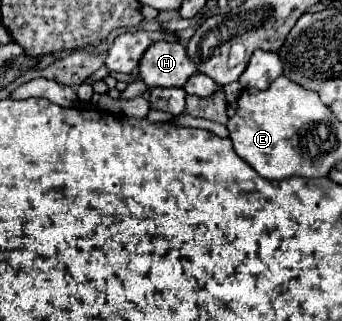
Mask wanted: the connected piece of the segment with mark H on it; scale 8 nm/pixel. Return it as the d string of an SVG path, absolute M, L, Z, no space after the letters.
M159 40L147 48L139 62L139 76L149 86L181 88L193 76L195 64L187 58L187 48L181 42Z

